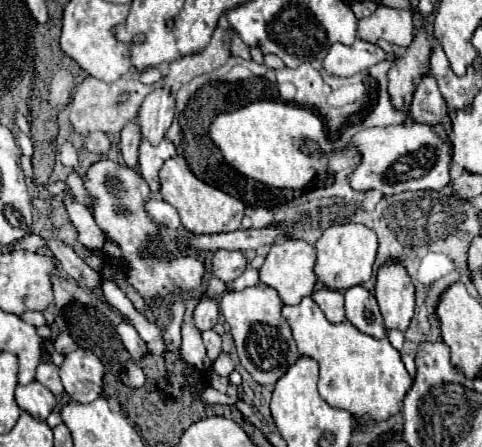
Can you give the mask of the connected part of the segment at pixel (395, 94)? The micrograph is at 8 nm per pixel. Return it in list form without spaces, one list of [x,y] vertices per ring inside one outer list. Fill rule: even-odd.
[[[415,29],[415,39],[409,47],[397,47],[383,39],[379,39],[377,45],[385,49],[395,61],[395,67],[389,71],[389,95],[393,99],[393,105],[401,109],[405,107],[405,103],[409,103],[409,97],[413,93],[413,79],[429,73],[429,35],[425,33],[425,29]]]

